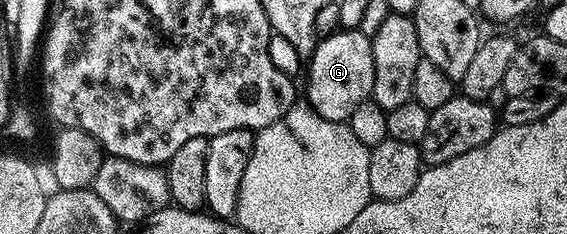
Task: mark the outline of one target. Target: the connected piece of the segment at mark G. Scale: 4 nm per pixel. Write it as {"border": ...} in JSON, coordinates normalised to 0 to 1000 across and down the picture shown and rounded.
{"border":[[[610,124],[605,132],[594,132],[580,141],[570,167],[559,171],[557,214],[550,222],[547,256],[540,278],[540,329],[543,312],[543,419],[540,419],[541,444],[550,470],[557,479],[568,509],[582,509],[584,517],[612,521],[614,500],[624,474],[624,457],[631,457],[631,440],[651,427],[656,406],[656,376],[660,372],[660,235],[656,231],[656,162],[635,137],[630,124]]]}

